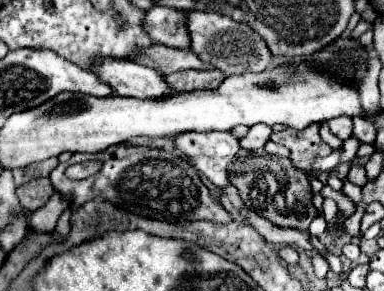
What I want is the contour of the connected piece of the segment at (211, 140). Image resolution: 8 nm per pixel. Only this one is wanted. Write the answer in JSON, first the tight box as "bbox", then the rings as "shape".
{"bbox":[175,132,239,188],"shape":[[[187,132],[175,136],[175,144],[217,188],[231,186],[227,164],[239,150],[239,138],[231,132]]]}

